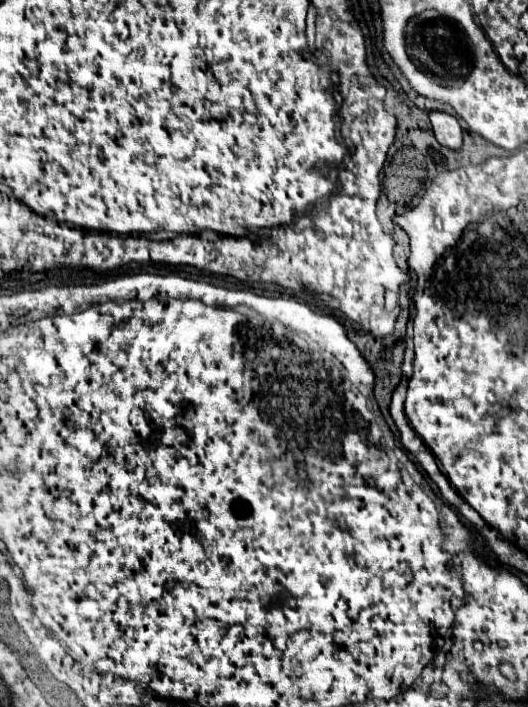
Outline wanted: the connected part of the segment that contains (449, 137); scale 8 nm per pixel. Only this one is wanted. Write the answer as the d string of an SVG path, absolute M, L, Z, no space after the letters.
M430 112L430 122L434 136L442 146L450 150L458 150L462 146L462 128L454 116L444 112Z

